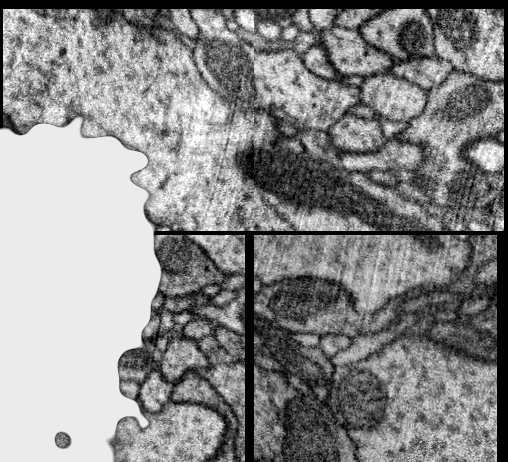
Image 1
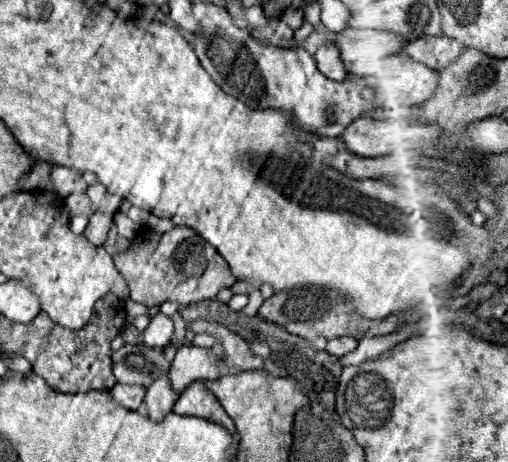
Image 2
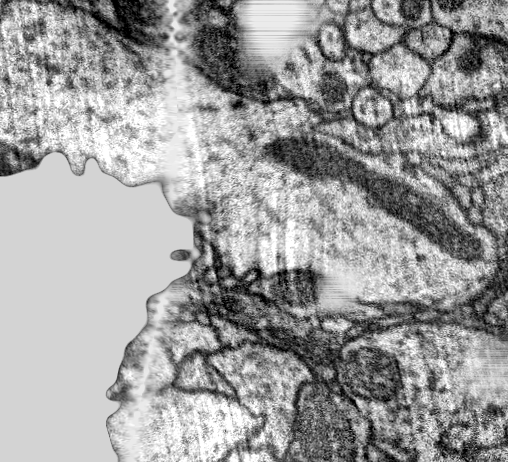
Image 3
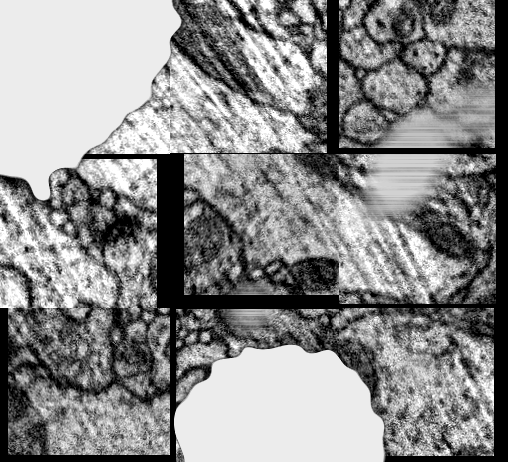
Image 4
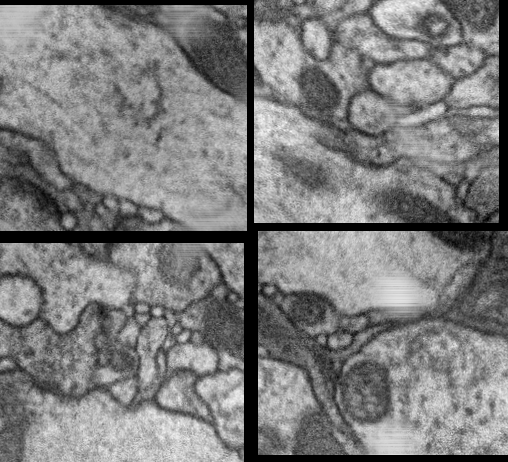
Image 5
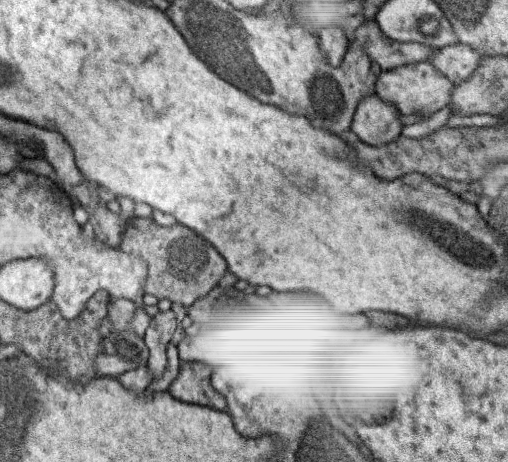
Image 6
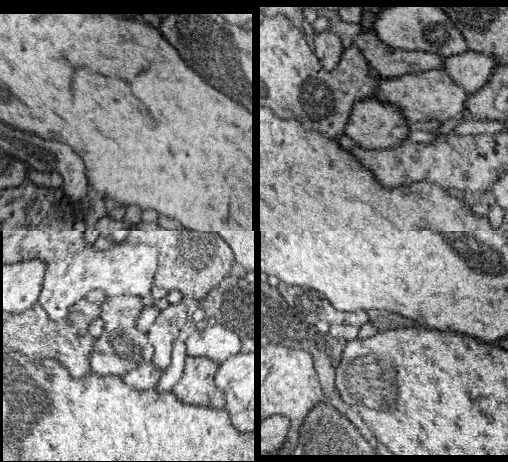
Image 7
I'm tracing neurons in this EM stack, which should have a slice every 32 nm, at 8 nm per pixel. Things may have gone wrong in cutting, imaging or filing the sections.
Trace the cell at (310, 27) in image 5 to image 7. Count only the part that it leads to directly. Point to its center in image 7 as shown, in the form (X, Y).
(329, 48)

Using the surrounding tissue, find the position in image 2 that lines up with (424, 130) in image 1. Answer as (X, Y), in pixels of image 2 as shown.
(433, 111)

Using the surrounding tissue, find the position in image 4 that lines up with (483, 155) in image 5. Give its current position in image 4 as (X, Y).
(491, 172)

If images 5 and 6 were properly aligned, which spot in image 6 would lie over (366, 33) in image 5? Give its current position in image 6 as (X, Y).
(374, 39)

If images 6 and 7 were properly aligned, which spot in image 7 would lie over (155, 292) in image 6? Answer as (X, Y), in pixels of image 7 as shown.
(165, 283)

